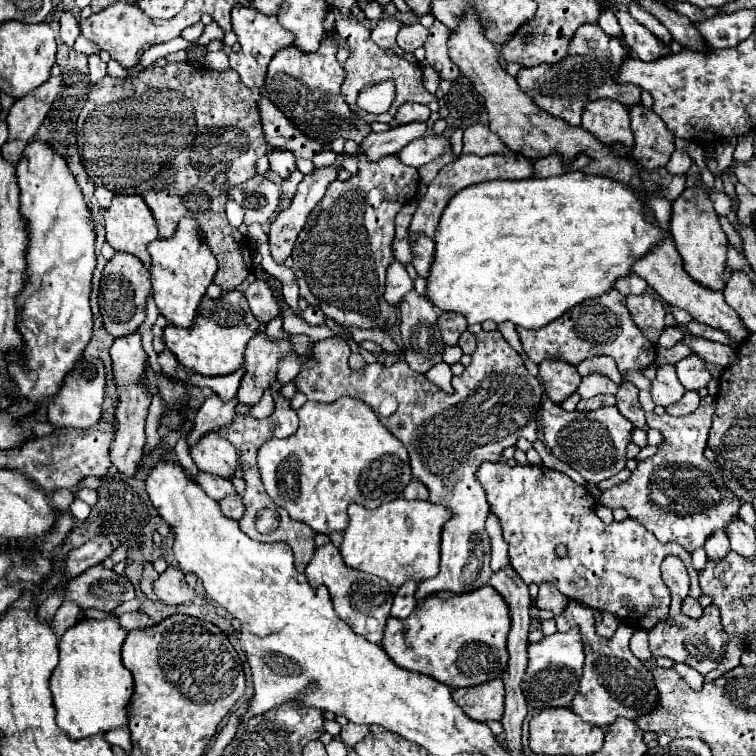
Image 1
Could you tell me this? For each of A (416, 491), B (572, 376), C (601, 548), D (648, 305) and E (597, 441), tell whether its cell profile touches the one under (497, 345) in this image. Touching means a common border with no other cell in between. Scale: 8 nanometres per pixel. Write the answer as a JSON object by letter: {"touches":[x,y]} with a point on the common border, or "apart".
{"A":{"touches":[424,485]},"B":{"touches":[541,383]},"C":{"touches":[478,468]},"D":"apart","E":{"touches":[538,416]}}

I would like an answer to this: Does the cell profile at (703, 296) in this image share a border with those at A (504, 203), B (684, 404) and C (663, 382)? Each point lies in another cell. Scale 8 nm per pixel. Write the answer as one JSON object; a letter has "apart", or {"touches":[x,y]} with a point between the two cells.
{"A":{"touches":[647,253]},"B":"apart","C":"apart"}

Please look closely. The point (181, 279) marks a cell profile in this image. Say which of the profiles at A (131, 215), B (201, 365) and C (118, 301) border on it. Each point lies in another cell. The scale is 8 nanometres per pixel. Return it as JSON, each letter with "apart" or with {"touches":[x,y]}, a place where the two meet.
{"A":{"touches":[149,253]},"B":{"touches":[194,318]},"C":{"touches":[150,280]}}

